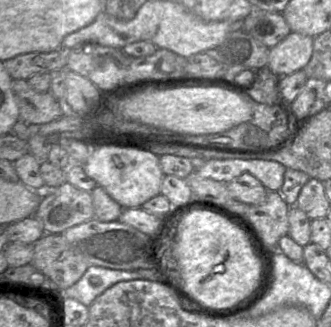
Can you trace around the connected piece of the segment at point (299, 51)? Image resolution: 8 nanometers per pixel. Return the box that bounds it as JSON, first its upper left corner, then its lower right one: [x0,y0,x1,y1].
[268,31,314,80]

